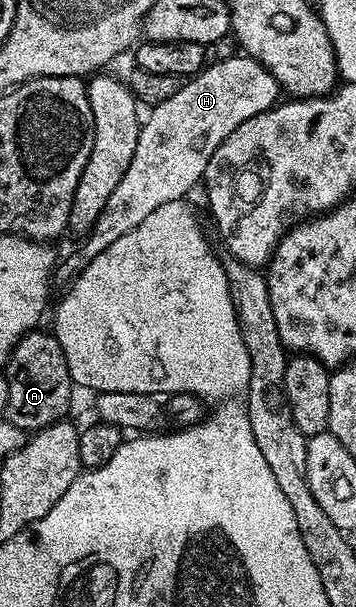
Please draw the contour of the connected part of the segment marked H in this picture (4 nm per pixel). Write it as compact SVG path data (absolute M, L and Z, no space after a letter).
M237 55L237 57L229 57L213 63L208 64L198 75L186 80L183 87L168 100L159 102L148 110L140 126L133 160L130 161L120 184L113 189L113 194L109 197L108 204L105 205L100 216L97 217L93 229L78 244L80 246L75 251L64 258L62 256L52 268L49 281L52 288L57 289L56 292L61 293L67 290L89 264L95 263L96 258L103 255L105 249L111 248L118 238L135 231L137 225L143 223L144 219L153 213L153 210L159 209L161 205L169 201L186 198L186 194L195 185L197 187L202 180L209 158L216 152L217 146L221 145L221 141L237 125L241 125L242 121L247 121L249 117L265 112L276 104L277 95L281 93L279 83L256 59L251 56Z

